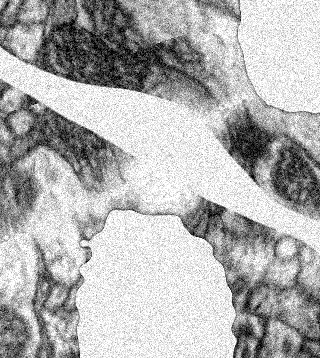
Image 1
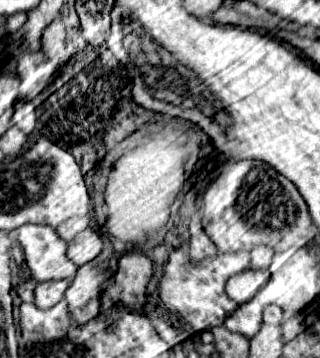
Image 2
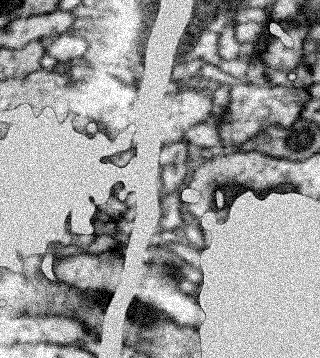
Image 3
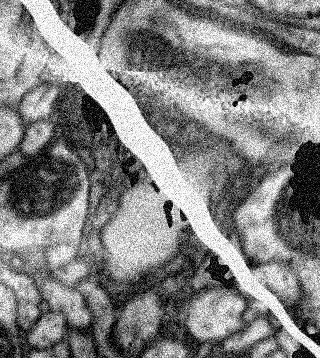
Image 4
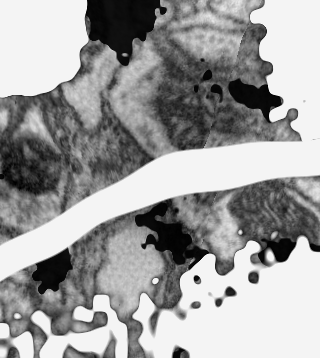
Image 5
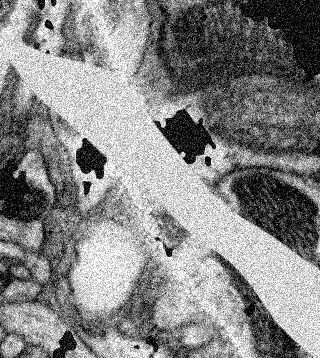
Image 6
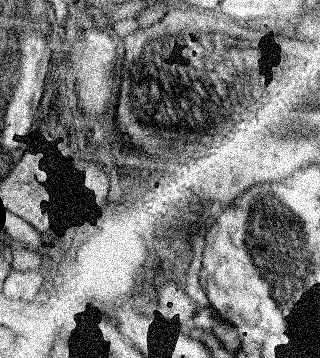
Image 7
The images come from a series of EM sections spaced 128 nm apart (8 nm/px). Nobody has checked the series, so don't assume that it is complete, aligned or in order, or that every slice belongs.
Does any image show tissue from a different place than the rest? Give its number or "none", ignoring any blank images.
3

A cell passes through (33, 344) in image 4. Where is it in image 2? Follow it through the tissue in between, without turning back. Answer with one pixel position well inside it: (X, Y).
(48, 294)

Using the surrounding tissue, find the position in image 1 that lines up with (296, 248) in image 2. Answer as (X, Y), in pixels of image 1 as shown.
(313, 258)

